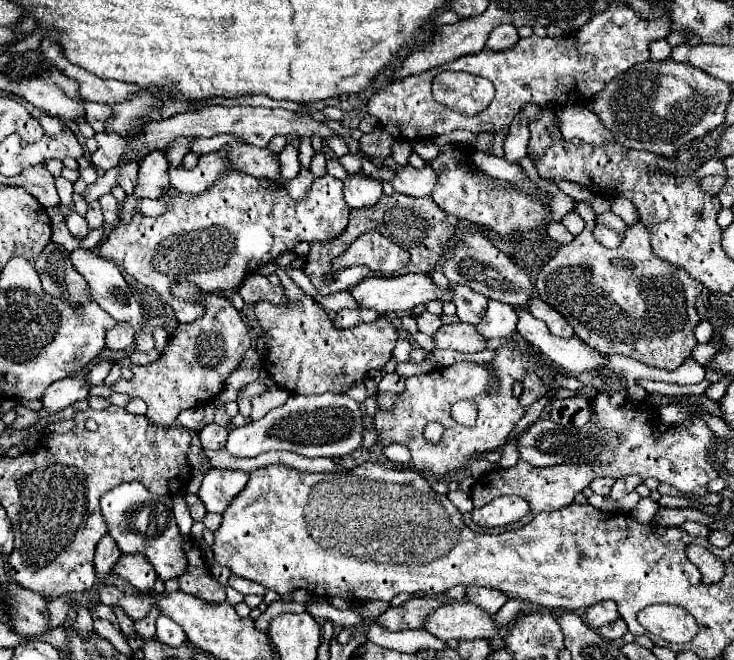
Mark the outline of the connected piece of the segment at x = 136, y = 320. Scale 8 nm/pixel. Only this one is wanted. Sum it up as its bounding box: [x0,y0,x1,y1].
[72,248,154,352]

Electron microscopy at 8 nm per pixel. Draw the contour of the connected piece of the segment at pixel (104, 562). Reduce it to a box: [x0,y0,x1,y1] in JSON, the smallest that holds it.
[94,534,120,582]

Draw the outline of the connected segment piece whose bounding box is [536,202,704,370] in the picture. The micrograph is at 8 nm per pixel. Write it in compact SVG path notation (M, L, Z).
M576 202L574 210L586 220L586 228L570 244L562 246L538 272L536 290L540 298L556 312L560 312L574 328L576 336L588 342L588 346L600 350L600 354L620 354L644 362L652 368L676 370L688 360L692 348L698 344L694 336L694 328L700 324L700 316L696 312L696 296L704 286L690 278L686 270L680 270L680 266L672 266L652 254L650 238L642 222L628 226L620 246L610 250L596 242L592 236L596 214L592 212L590 202Z

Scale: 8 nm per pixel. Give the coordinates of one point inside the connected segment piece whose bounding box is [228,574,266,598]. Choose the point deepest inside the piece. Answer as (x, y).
(242, 585)

